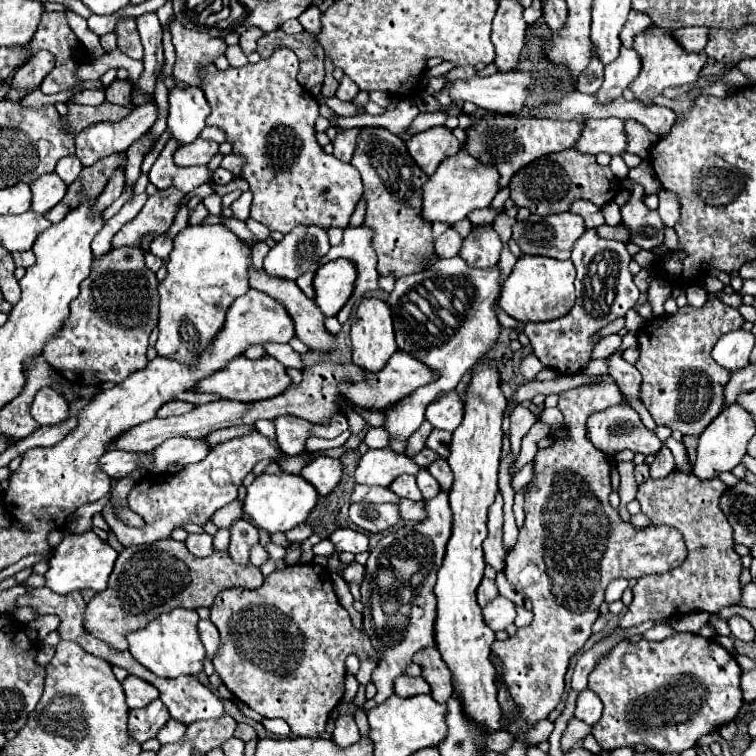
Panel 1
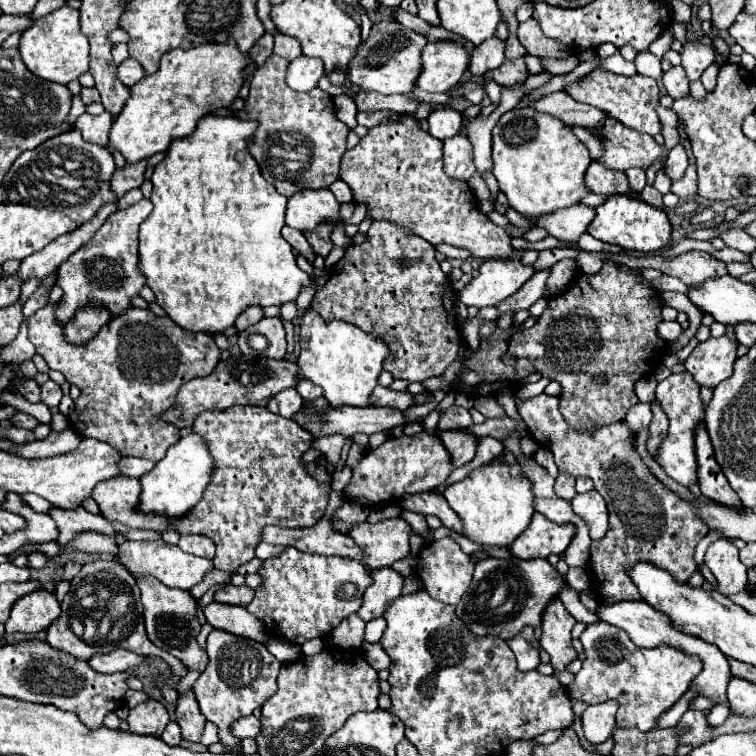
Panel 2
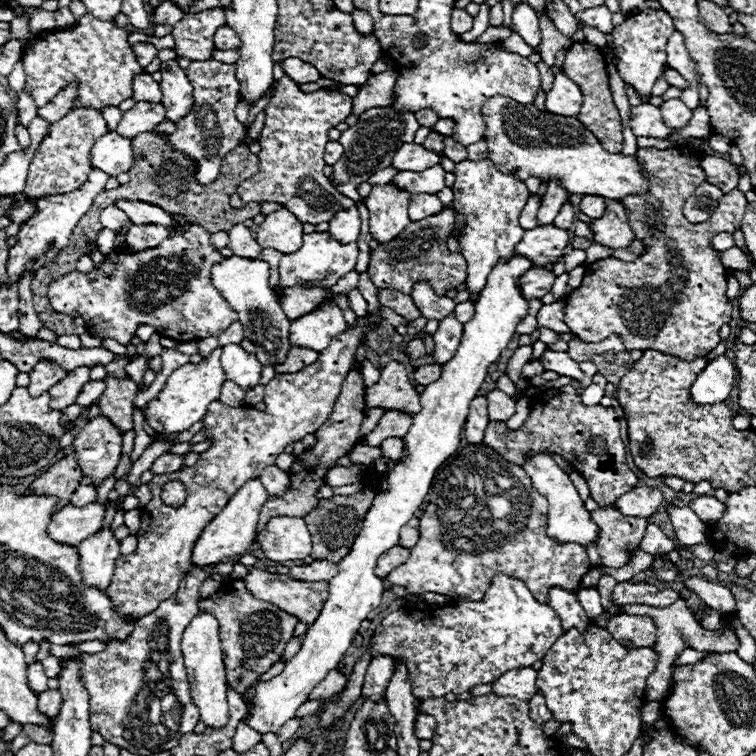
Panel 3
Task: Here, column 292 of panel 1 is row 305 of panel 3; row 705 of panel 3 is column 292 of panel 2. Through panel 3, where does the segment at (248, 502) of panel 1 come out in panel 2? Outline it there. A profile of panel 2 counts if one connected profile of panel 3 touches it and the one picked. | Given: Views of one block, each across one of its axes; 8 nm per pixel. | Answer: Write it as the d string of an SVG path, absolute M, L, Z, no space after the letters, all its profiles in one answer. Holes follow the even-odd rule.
M206 114L198 120L196 130L188 136L188 138L176 138L170 148L166 150L166 158L154 168L152 174L152 204L154 210L152 214L140 224L140 268L146 276L148 286L152 288L152 292L156 294L156 302L166 310L166 314L182 328L190 330L190 332L208 332L208 334L218 334L226 328L230 328L234 324L234 320L240 316L240 312L244 312L244 308L248 306L282 306L286 302L296 300L296 296L300 294L302 288L312 284L312 278L302 272L296 264L296 256L290 248L290 244L282 238L280 230L284 226L284 212L286 212L286 196L278 194L276 188L272 184L268 184L262 178L262 172L254 160L254 156L248 152L248 140L250 136L254 136L258 124L252 120L240 120L236 116L216 116L216 114Z

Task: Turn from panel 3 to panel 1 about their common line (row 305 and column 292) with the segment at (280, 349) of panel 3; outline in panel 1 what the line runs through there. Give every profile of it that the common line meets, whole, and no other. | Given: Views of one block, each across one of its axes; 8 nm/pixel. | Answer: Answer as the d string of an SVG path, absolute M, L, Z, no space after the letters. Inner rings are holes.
M302 226L288 232L264 258L264 270L276 278L296 280L310 264L318 262L330 250L328 230Z

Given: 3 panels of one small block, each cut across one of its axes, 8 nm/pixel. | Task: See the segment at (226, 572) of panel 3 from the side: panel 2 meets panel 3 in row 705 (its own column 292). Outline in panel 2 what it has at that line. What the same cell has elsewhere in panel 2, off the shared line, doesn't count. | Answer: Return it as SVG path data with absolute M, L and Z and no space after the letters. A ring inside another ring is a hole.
M272 54L262 66L256 68L250 80L250 94L240 118L258 120L260 126L248 150L256 158L262 176L284 196L292 196L304 188L330 188L340 178L340 158L346 152L348 126L334 114L332 98L314 88L310 92L296 92L286 84L288 60Z

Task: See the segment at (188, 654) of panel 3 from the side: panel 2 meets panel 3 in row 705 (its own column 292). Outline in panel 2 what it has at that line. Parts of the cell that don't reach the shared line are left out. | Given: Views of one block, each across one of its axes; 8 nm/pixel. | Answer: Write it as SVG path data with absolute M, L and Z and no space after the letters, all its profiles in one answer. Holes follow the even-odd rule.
M300 190L288 198L286 224L296 230L314 230L320 222L340 220L340 204L330 190Z

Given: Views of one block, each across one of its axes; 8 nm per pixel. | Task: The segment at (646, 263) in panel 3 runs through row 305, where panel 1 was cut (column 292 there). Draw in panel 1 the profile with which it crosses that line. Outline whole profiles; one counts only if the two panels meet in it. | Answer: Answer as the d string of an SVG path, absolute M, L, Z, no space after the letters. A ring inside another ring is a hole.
M316 562L292 564L284 570L272 572L256 590L230 588L220 592L220 596L214 600L214 606L210 608L210 620L220 630L222 638L220 650L214 658L214 668L222 682L232 694L236 694L238 700L264 718L286 720L294 736L320 738L320 734L326 730L328 716L340 704L344 694L344 662L350 654L356 654L360 660L372 660L376 664L382 660L364 628L358 630L352 624L346 608L338 602L328 574L330 572L326 572L326 568Z

